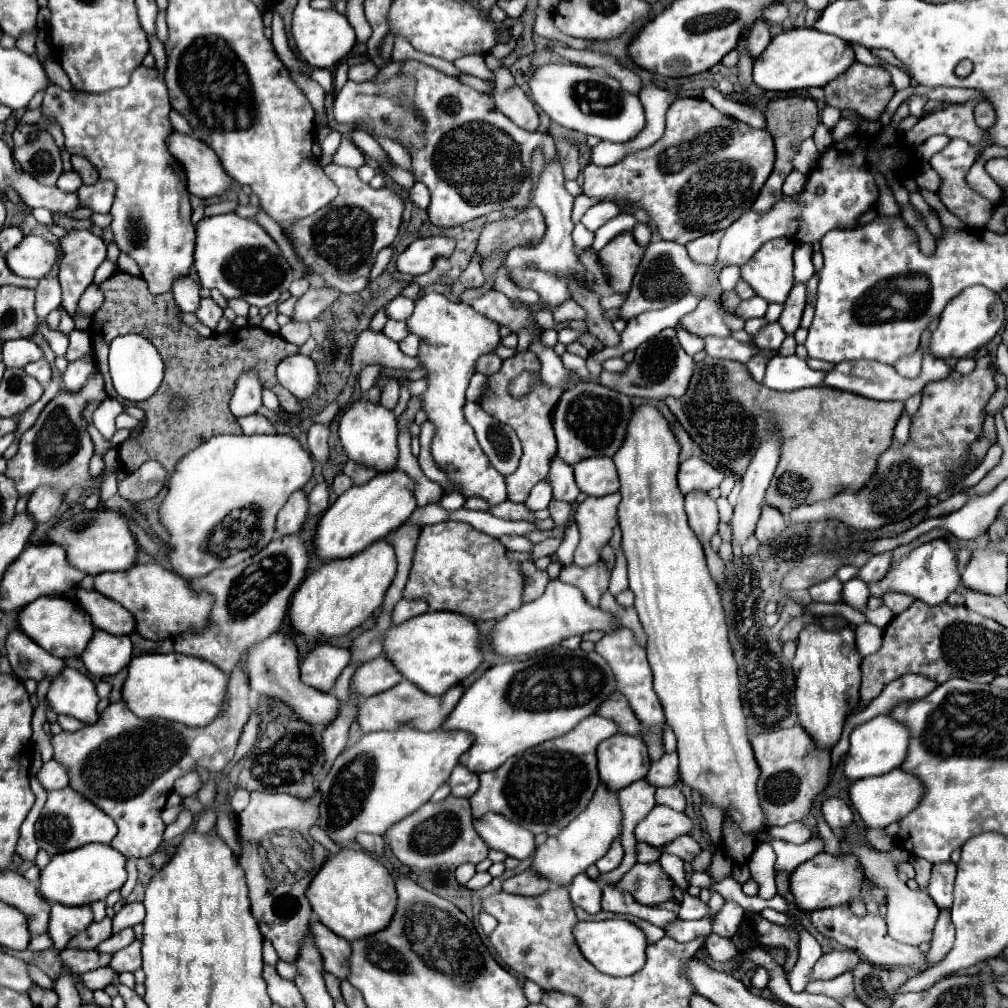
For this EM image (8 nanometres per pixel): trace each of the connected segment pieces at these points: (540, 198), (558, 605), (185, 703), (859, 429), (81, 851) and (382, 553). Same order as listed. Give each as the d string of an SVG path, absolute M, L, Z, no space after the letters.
M546 160L546 166L540 174L540 182L538 182L538 188L534 192L532 202L534 202L534 206L538 206L542 210L548 230L546 230L546 234L544 234L544 238L538 246L534 246L534 248L512 248L506 256L506 260L502 262L502 268L528 268L528 266L534 266L534 268L544 270L548 274L564 276L568 280L568 288L572 292L572 300L576 300L586 310L584 322L588 326L588 332L596 334L596 338L600 338L600 342L604 346L616 346L620 342L620 334L612 328L612 322L606 318L604 308L600 306L600 296L596 292L596 282L588 274L584 264L580 262L576 246L574 246L572 236L570 236L570 232L574 228L574 224L570 220L574 196L568 194L566 188L564 188L564 174L562 174L562 166L560 166L558 160Z
M550 580L550 584L556 584L556 586L548 584L546 592L540 598L536 598L534 602L522 604L518 610L514 610L514 612L506 614L502 620L498 620L498 624L494 626L494 630L490 634L490 644L496 654L506 656L506 658L528 656L542 648L560 644L564 638L570 638L570 636L582 636L592 630L612 634L614 630L620 628L610 612L588 606L588 602L584 600L584 594L580 594L580 590L576 590L576 586L568 586L568 584L558 586L558 582L560 580Z
M140 654L128 666L128 676L122 684L124 704L140 718L164 718L186 726L208 726L220 712L226 696L226 674L194 656L186 654Z
M706 356L702 362L696 362L694 366L694 374L690 378L690 386L686 390L686 394L682 398L666 398L664 400L668 404L668 408L674 412L674 416L678 418L678 422L684 426L684 430L690 434L690 438L702 448L704 454L710 454L722 468L734 472L736 476L742 476L742 454L748 454L748 452L754 452L756 446L762 442L764 434L768 434L768 428L766 426L776 426L780 430L780 436L784 438L784 446L780 450L780 462L778 462L778 468L776 468L776 474L772 478L772 486L768 486L768 504L776 506L776 510L780 510L784 516L794 510L796 506L802 506L802 504L814 504L814 502L820 502L820 500L828 500L832 496L836 496L838 492L842 492L842 484L866 484L868 478L872 476L874 468L876 468L876 460L878 456L890 446L892 442L892 436L894 436L894 426L896 426L896 420L900 418L902 410L904 410L904 404L902 402L878 402L878 400L868 400L864 396L856 396L852 392L842 392L842 390L836 390L836 388L826 388L826 386L820 386L820 388L804 388L804 390L794 390L794 392L778 392L778 390L770 390L766 388L764 384L758 384L746 370L744 364L740 362L732 362L732 360L716 360L716 358L710 358Z
M86 844L72 852L56 854L50 864L40 870L38 892L46 902L58 902L64 906L82 906L96 900L104 900L112 890L122 888L126 882L126 858L106 844Z
M378 540L364 552L346 558L332 560L308 574L292 596L288 618L296 634L304 636L310 644L346 636L350 630L364 624L364 620L380 608L388 586L396 576L396 554L386 540Z

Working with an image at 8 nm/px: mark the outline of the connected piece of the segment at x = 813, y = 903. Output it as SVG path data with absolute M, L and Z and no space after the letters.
M818 854L812 860L800 864L790 878L790 890L796 898L796 904L800 906L800 910L804 912L812 912L818 908L828 908L828 906L842 906L842 904L850 904L854 900L866 902L864 898L864 886L870 886L870 894L872 900L878 906L886 904L886 892L884 888L878 888L872 880L868 880L864 876L864 870L858 864L858 858L852 854L844 854L844 856L832 856L832 854Z

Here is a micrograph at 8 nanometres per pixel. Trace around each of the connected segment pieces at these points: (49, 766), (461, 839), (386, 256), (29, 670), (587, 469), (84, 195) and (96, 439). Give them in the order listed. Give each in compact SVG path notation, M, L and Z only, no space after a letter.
M50 760L42 766L42 770L38 772L38 782L42 784L42 788L46 792L52 790L62 790L68 786L68 774L64 770L64 766L60 766L56 760Z
M448 796L442 802L426 802L408 818L396 822L386 834L392 854L410 868L432 870L432 868L458 868L464 862L478 864L488 856L486 842L472 828L470 804L466 798Z
M384 248L380 254L378 254L378 258L376 258L376 264L374 264L374 268L372 268L372 274L370 274L370 280L374 280L386 270L386 266L390 264L390 260L392 260L392 256L394 256L394 248Z
M20 628L12 630L6 636L6 652L12 666L12 672L20 678L34 678L40 682L42 678L54 680L60 670L66 666L62 658L56 658L48 654L44 648L40 648L32 638L28 638Z
M586 458L574 466L578 488L588 496L618 492L618 472L612 458Z
M98 180L92 186L82 186L78 190L78 198L80 198L80 206L90 208L92 212L106 214L110 212L110 206L114 200L114 184Z
M88 424L87 431L93 441L95 452L104 456L111 449L110 443L103 438L93 424Z

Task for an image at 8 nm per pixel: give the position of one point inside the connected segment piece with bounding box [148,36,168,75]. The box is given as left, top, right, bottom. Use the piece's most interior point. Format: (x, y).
(157, 49)

